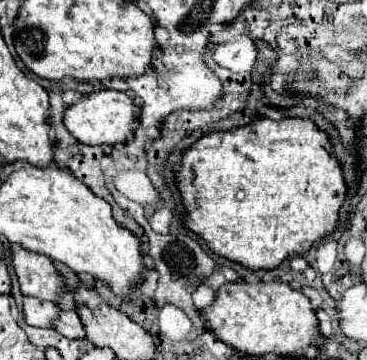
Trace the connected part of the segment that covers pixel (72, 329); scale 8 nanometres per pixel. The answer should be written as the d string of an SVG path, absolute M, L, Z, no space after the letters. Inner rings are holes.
M62 310L58 322L56 322L56 330L66 336L66 338L74 338L74 340L84 340L84 324L80 324L80 316L74 310Z

